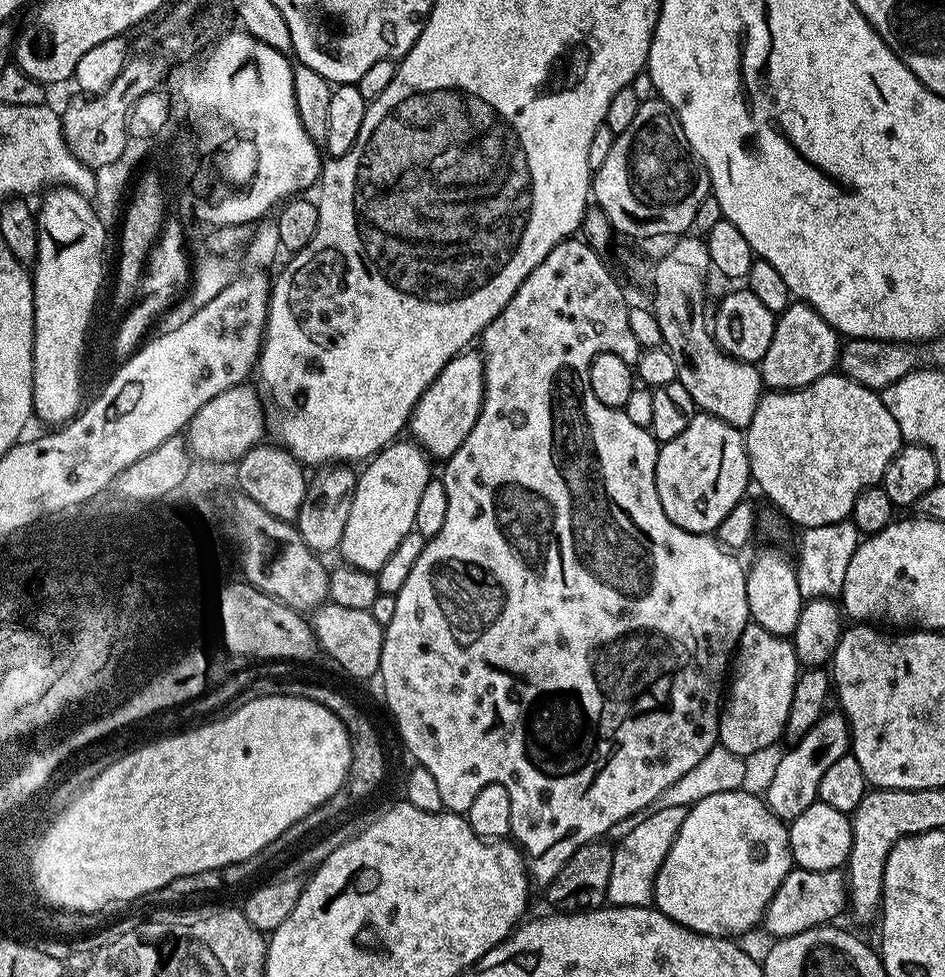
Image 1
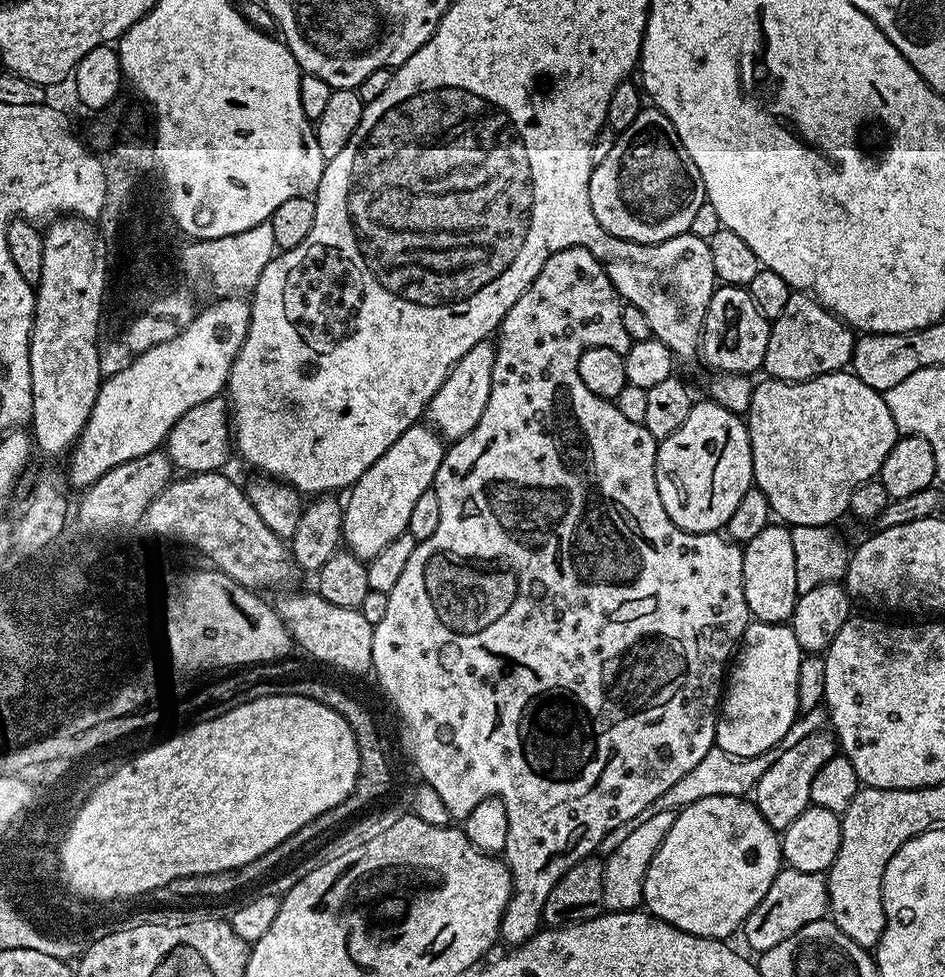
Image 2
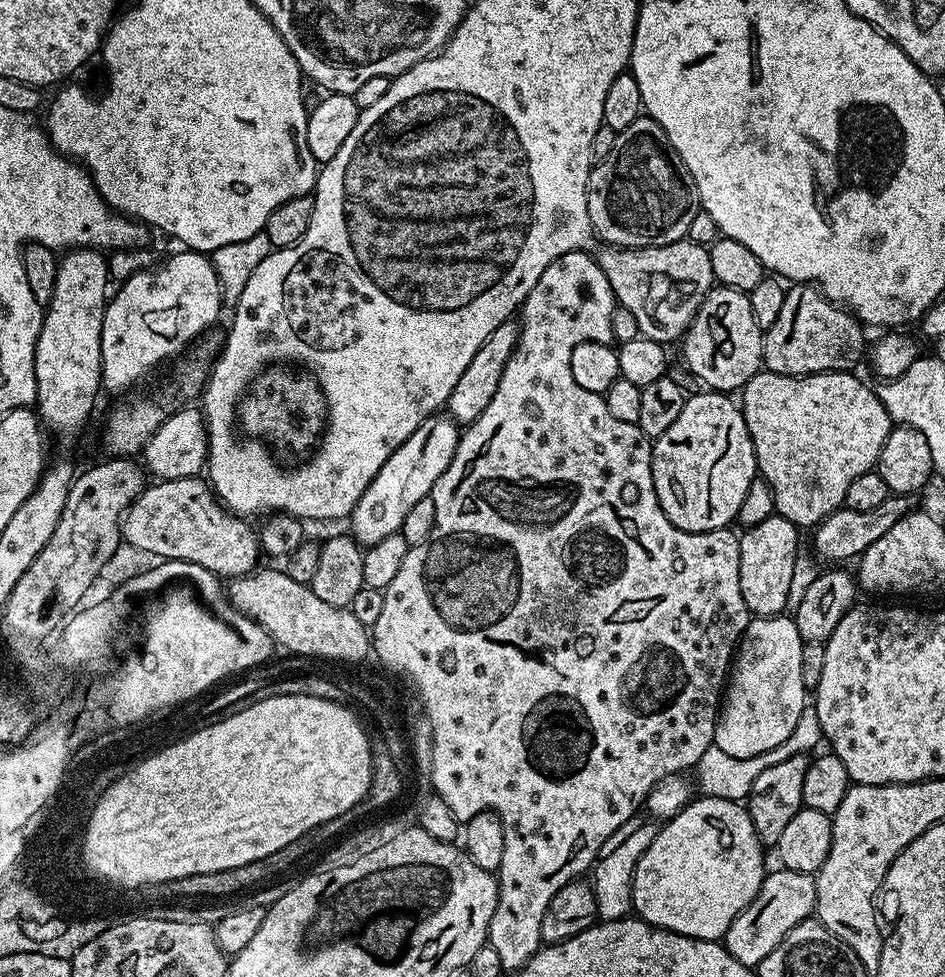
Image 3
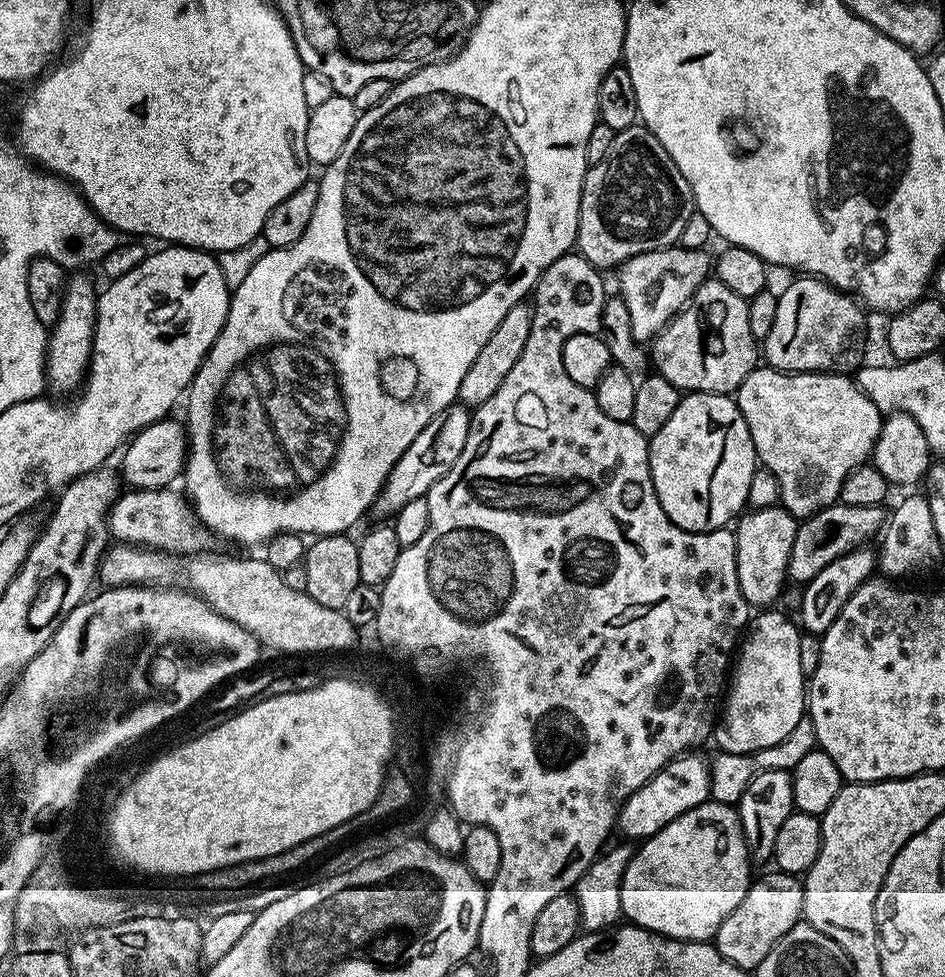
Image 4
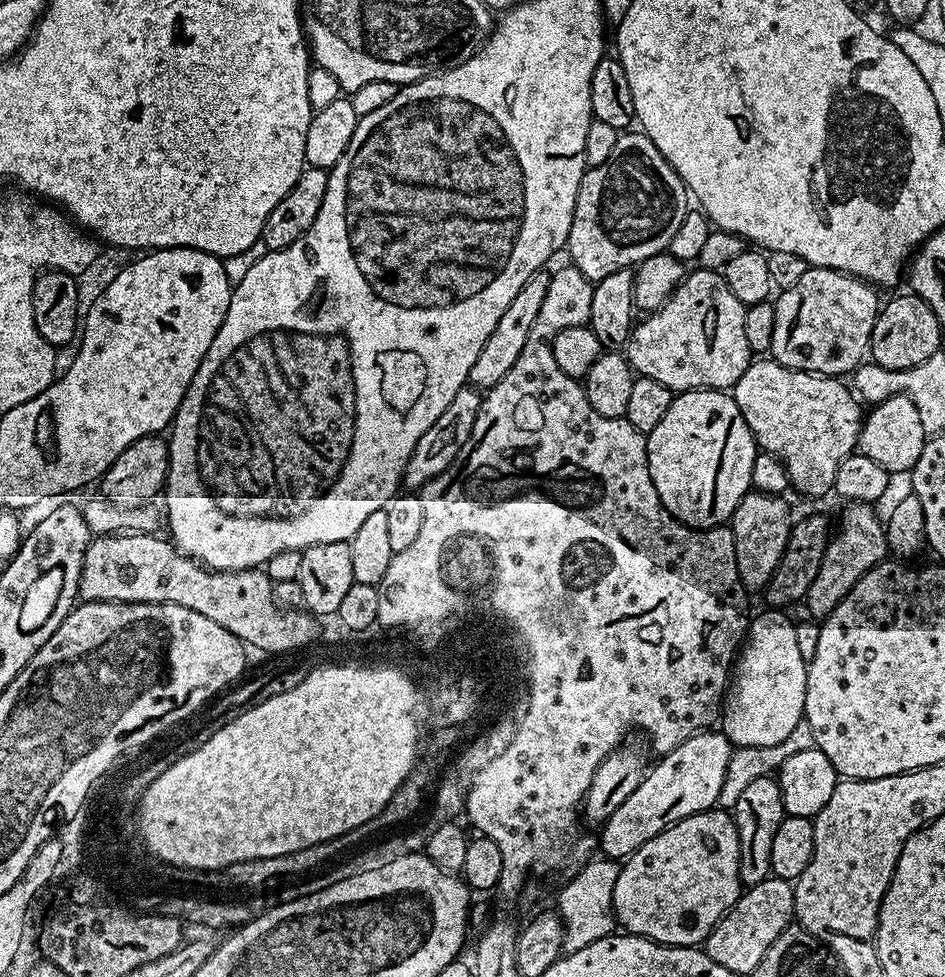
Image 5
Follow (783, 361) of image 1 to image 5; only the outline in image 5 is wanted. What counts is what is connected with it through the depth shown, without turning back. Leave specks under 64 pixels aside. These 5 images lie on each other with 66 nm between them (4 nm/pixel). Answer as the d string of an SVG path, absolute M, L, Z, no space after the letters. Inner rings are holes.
M811 266L803 269L805 272L797 278L796 284L792 284L780 297L775 297L776 317L774 318L774 342L772 343L771 359L776 360L784 368L792 368L795 372L814 372L817 376L834 376L837 378L847 377L856 371L861 364L865 363L872 346L872 331L876 325L876 318L880 314L882 300L876 297L877 289L873 285L867 284L865 280L860 280L857 276L848 276L838 270L829 268L813 268Z

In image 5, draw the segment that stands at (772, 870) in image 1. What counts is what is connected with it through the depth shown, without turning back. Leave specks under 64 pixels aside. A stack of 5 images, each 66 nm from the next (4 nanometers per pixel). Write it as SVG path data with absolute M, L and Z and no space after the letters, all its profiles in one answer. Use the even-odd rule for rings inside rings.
M714 807L671 824L627 857L618 874L618 882L614 882L612 908L616 912L619 927L625 933L645 936L659 944L677 944L690 948L703 945L712 927L735 906L741 891L736 821L727 811Z

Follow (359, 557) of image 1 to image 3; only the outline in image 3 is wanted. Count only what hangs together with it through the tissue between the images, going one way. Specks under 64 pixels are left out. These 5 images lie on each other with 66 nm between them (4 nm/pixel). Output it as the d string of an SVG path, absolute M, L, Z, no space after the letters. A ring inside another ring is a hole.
M433 414L425 418L422 426L418 426L418 430L414 430L414 434L410 434L410 438L406 438L406 442L402 442L402 446L398 446L398 450L386 458L386 462L382 462L382 470L374 474L350 517L350 535L357 544L367 546L380 542L382 538L390 538L390 534L400 530L402 522L406 522L406 514L410 514L410 509L420 499L430 495L446 466L450 466L460 434L461 429L451 416Z

